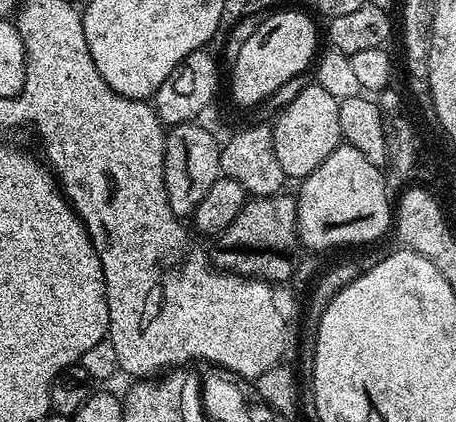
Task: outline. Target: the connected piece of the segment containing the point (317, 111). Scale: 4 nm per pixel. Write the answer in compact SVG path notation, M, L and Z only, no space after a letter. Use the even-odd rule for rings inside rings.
M308 83L308 88L303 88L283 109L279 112L275 124L270 125L273 134L273 151L277 153L277 162L281 162L281 170L284 177L295 179L295 182L302 182L309 174L313 174L313 170L317 170L317 166L321 166L321 162L325 162L325 158L329 158L329 154L333 154L333 150L337 150L343 140L341 134L341 118L339 117L339 100L333 98L333 94L329 94L326 90L321 90L321 86L317 83Z

